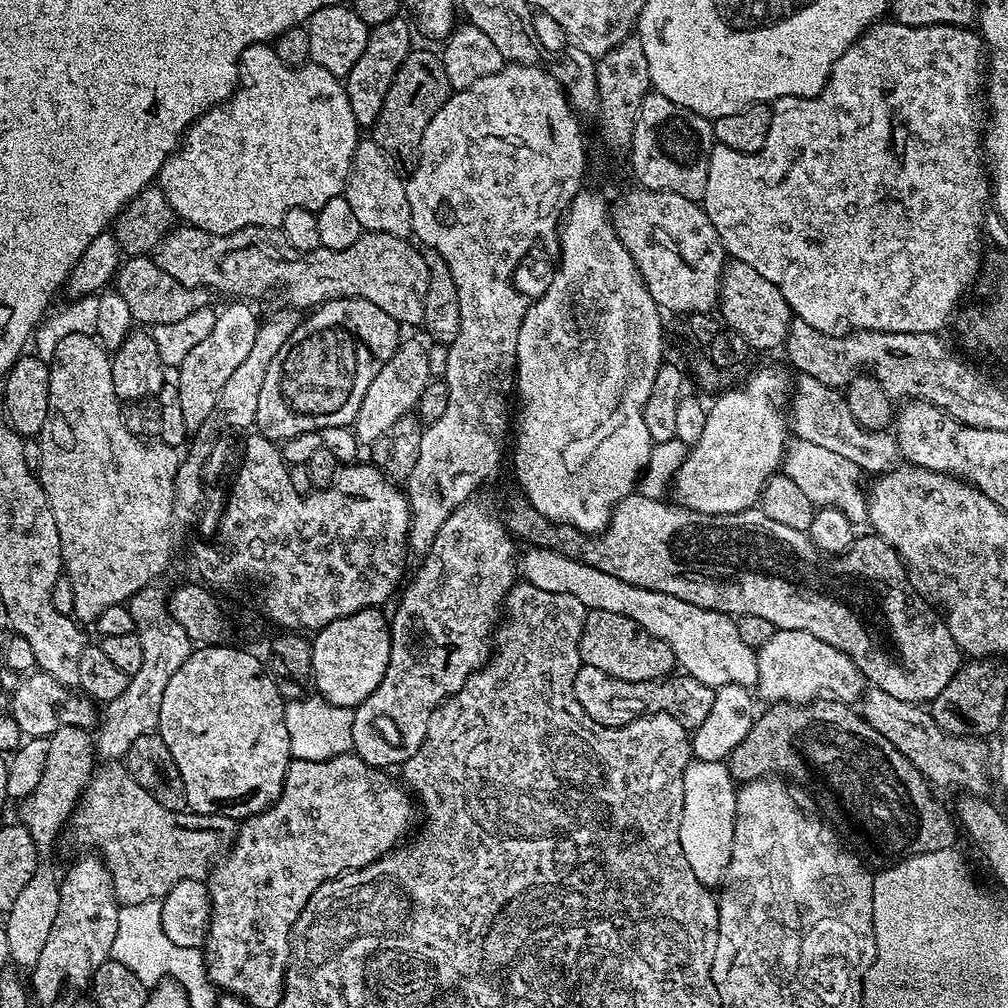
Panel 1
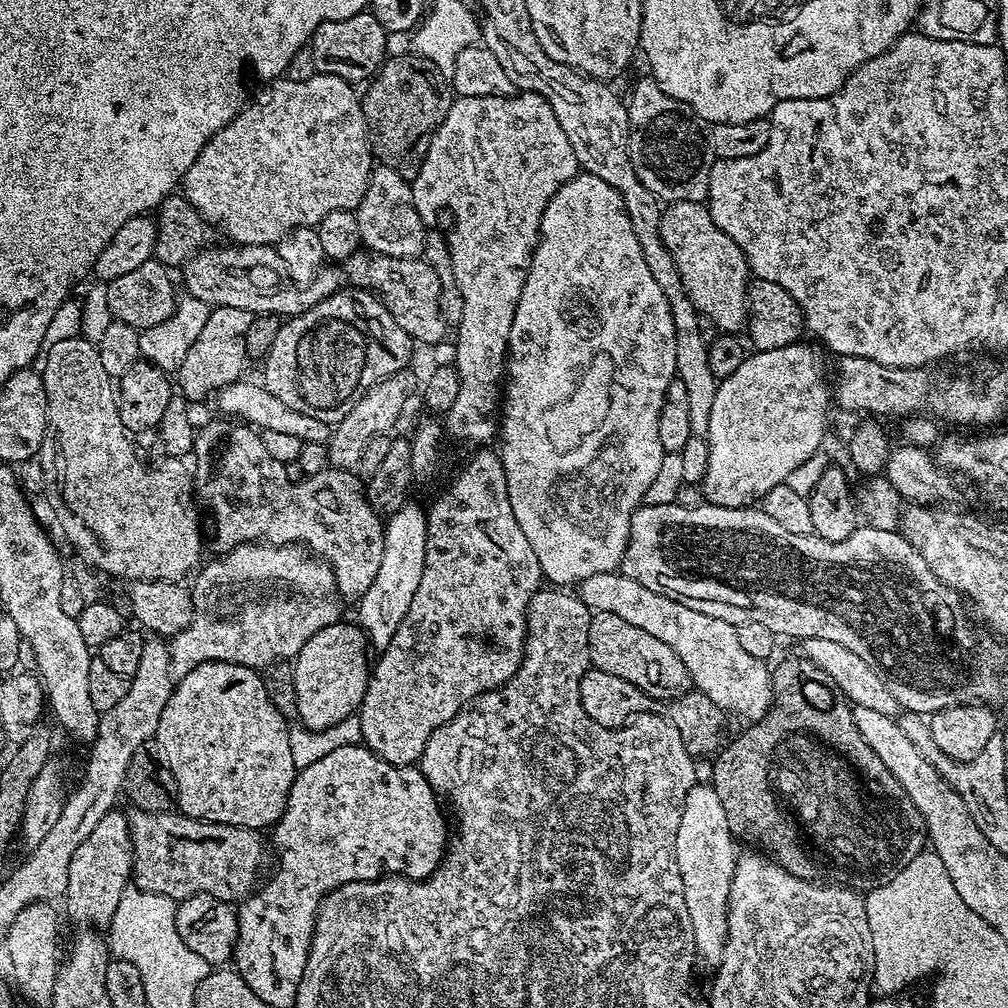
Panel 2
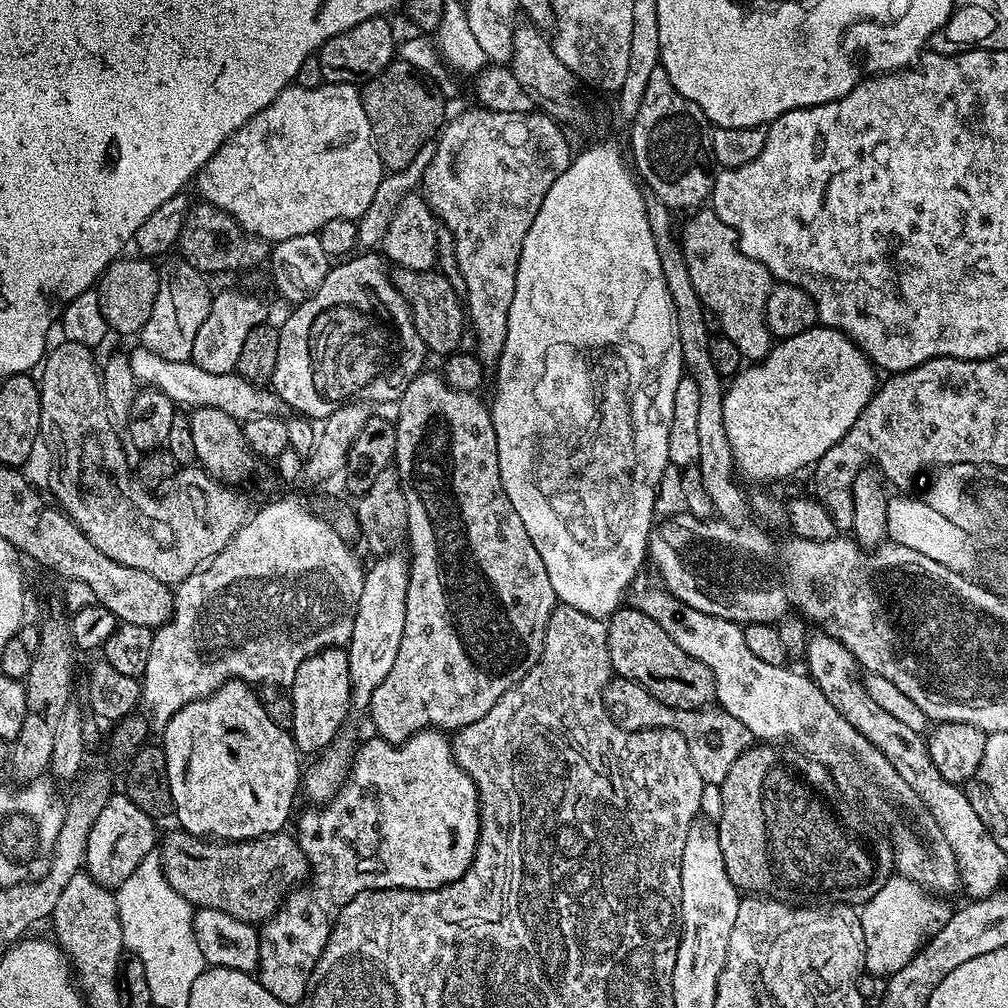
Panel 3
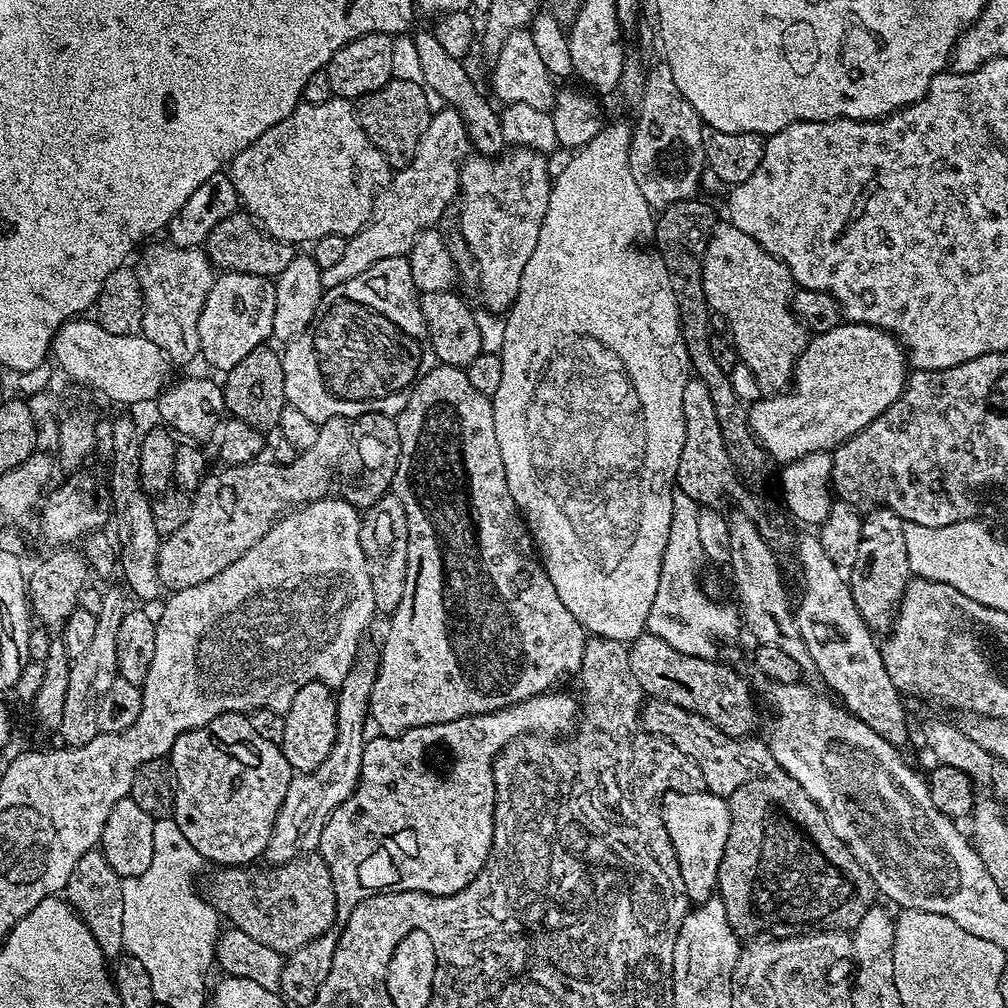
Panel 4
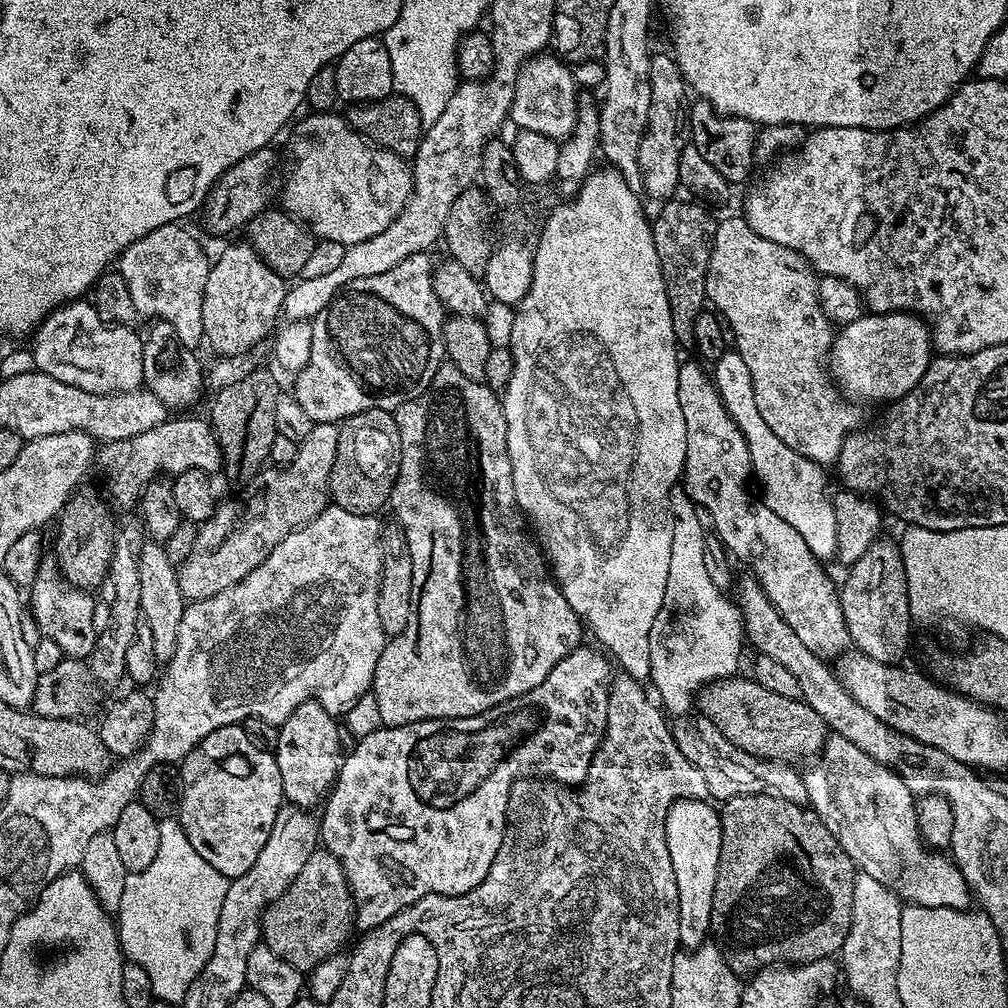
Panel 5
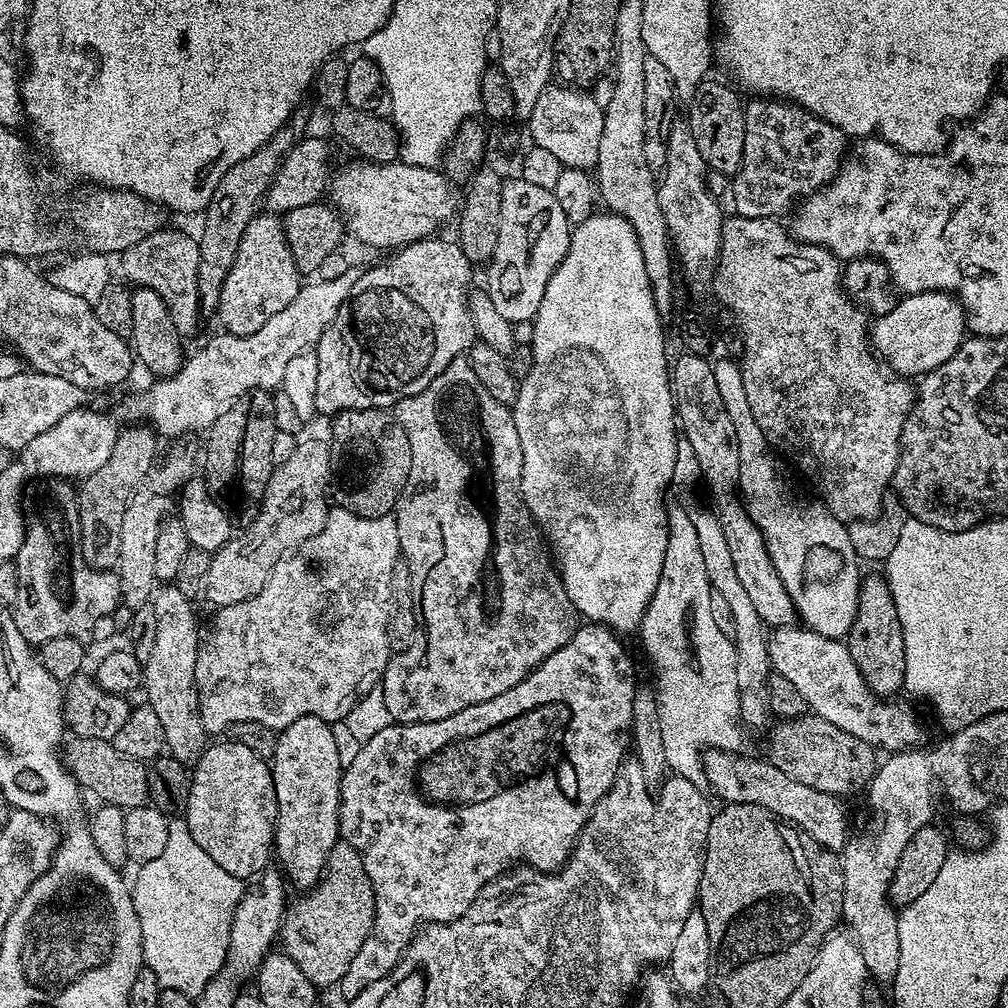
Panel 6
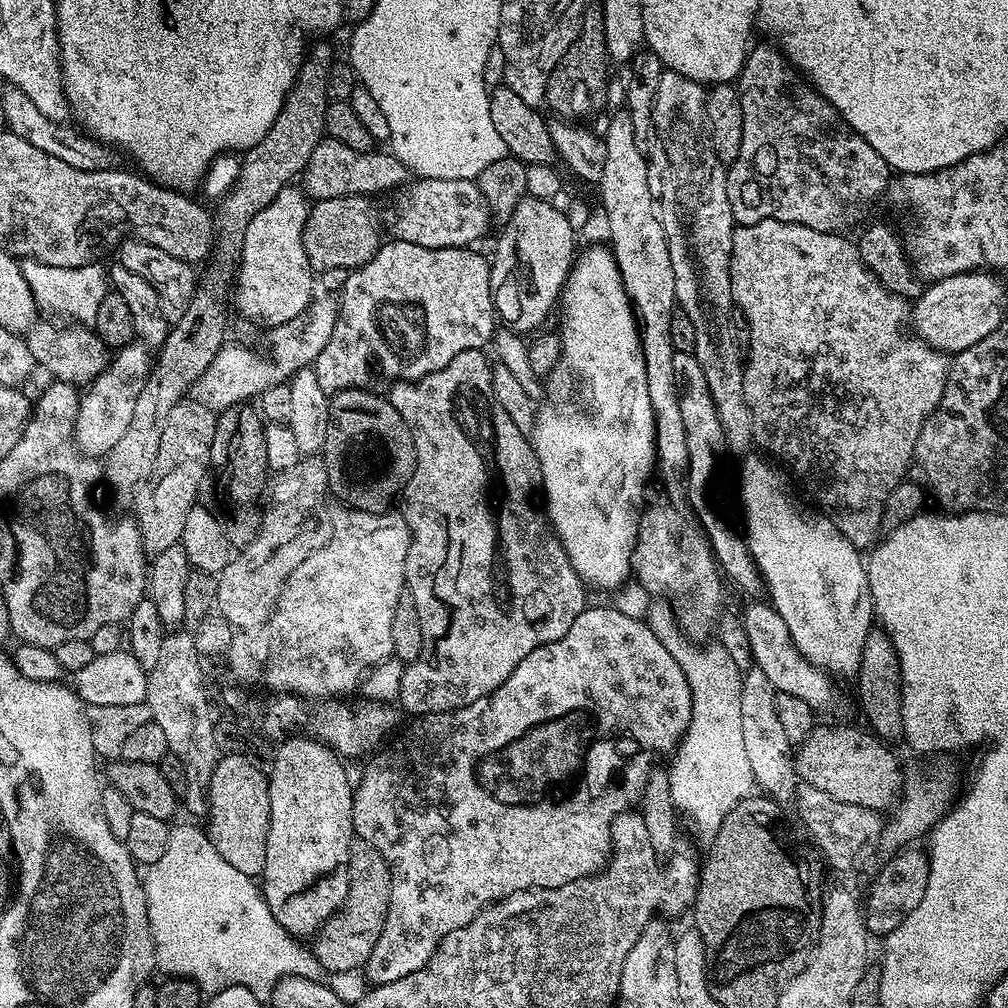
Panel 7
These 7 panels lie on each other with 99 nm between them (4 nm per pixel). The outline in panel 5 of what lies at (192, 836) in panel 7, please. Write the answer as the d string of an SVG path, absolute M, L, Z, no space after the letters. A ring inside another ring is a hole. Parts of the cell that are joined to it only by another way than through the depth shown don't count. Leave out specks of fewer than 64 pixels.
M179 819L160 820L158 854L154 854L154 862L146 870L129 872L120 909L114 914L125 957L146 970L155 999L179 1005L202 966L206 966L214 950L218 914L229 883L229 877L214 870L190 846L190 838L186 838Z

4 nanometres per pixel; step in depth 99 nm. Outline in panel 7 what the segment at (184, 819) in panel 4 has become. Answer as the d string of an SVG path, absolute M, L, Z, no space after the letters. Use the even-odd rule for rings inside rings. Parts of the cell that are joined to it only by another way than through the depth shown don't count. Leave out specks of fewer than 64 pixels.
M224 754L214 766L214 774L208 783L208 814L206 831L212 839L214 850L234 866L234 870L242 870L242 874L253 878L259 877L266 866L266 838L270 830L270 794L268 793L267 775L250 763L245 756Z

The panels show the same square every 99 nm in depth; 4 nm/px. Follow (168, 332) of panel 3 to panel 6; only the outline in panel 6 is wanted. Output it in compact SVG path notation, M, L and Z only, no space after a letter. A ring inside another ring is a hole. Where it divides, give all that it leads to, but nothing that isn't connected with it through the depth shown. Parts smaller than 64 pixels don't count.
M168 231L150 234L142 238L142 242L126 249L119 257L120 268L124 271L125 281L157 292L162 302L166 302L170 318L174 318L174 326L180 331L181 337L188 338L195 334L202 319L198 294L200 245L195 235L187 236L184 232Z

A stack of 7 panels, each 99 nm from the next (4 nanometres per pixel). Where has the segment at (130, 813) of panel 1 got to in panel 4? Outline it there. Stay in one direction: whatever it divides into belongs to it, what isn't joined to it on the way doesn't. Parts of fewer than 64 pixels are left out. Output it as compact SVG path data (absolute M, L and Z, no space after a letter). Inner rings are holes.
M314 851L293 856L279 866L220 866L208 880L206 899L231 927L250 934L254 942L262 942L262 946L270 946L270 950L281 954L296 952L311 940L326 935L336 920L336 884L332 881L328 864L329 861L319 851Z

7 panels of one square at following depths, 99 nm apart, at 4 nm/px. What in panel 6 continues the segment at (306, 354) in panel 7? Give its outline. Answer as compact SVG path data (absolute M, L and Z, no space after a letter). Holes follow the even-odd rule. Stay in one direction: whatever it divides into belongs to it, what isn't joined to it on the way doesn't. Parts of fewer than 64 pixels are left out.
M351 270L342 277L335 278L334 281L317 279L315 283L305 283L294 298L294 302L290 302L286 310L274 314L274 318L270 318L270 322L266 322L262 330L254 330L254 334L249 336L219 334L220 336L214 337L209 344L202 345L193 356L191 353L175 375L157 379L153 388L126 397L120 404L119 419L128 420L124 422L147 422L161 437L180 436L183 432L203 433L211 428L215 420L226 410L226 406L239 401L236 400L239 396L247 397L252 394L247 392L252 392L255 388L279 389L284 383L286 365L290 362L290 358L294 358L299 352L309 351L318 343L324 331L330 326L330 322L334 322L341 308L347 305L350 293L357 287L358 276Z

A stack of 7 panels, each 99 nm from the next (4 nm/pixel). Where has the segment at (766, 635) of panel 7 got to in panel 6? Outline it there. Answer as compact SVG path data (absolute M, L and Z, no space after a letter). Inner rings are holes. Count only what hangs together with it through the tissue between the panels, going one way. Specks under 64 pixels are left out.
M781 624L768 632L768 653L773 673L794 684L807 707L840 730L884 752L904 751L927 743L926 732L908 703L882 699L870 691L843 639L823 636L807 626Z

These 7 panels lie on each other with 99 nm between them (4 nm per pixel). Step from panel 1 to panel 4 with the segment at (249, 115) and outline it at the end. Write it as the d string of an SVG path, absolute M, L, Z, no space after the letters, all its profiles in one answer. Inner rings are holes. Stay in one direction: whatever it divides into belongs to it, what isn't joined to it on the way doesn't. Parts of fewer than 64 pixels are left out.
M331 99L321 104L297 104L287 118L270 126L262 138L243 148L226 168L243 211L259 221L270 235L283 244L308 246L328 235L347 238L362 230L372 218L377 192L390 179L388 160L362 130L353 101Z

